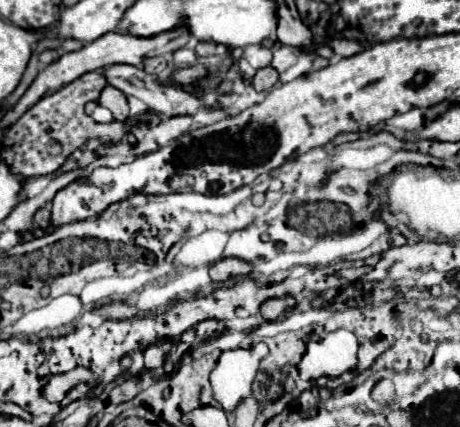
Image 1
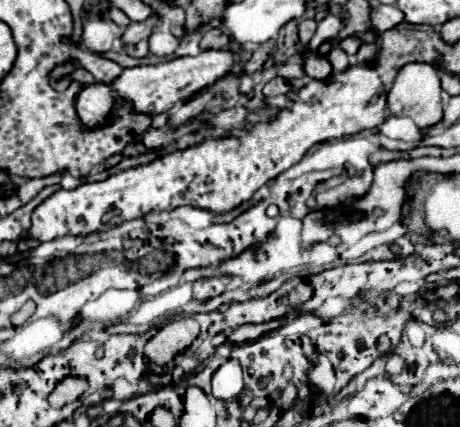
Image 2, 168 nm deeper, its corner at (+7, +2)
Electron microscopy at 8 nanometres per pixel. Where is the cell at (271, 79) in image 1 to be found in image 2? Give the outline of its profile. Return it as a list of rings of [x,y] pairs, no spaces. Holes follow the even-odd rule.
[[[278,75],[274,79],[270,79],[266,83],[266,87],[262,89],[264,95],[278,95],[278,93],[288,93],[288,91],[292,91],[292,85],[286,79],[278,77]]]

